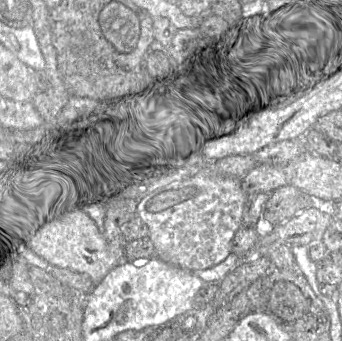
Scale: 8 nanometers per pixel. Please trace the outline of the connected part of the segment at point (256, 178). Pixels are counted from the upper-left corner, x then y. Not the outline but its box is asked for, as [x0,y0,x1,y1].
[241,164,288,195]

